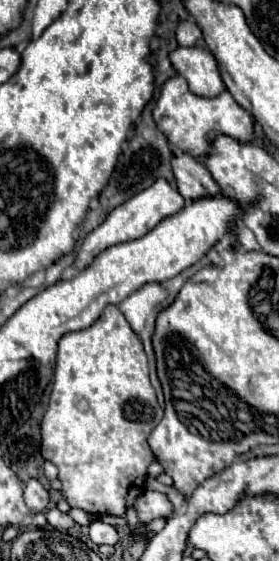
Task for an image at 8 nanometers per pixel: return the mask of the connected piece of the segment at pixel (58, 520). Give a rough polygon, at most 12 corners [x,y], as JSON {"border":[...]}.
{"border":[[60,509],[46,513],[48,523],[56,529],[70,529],[74,521]]}

